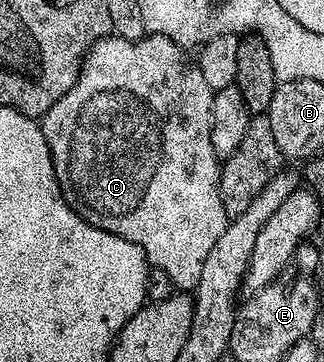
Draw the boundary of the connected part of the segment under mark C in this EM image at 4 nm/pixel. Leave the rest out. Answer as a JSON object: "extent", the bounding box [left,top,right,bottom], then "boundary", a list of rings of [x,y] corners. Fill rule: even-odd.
{"extent":[40,34,228,292],"boundary":[[[159,34],[143,36],[136,42],[130,42],[128,39],[119,38],[117,36],[101,38],[101,40],[99,40],[99,42],[87,52],[86,57],[82,59],[82,70],[78,74],[76,84],[72,84],[72,88],[68,88],[68,92],[64,92],[64,96],[60,96],[60,100],[56,100],[56,104],[52,104],[52,108],[48,108],[48,112],[43,114],[40,119],[40,125],[44,132],[44,140],[50,149],[54,171],[58,177],[58,183],[62,189],[62,195],[66,198],[66,203],[70,205],[70,207],[88,224],[92,224],[101,230],[112,232],[124,240],[132,240],[132,244],[136,244],[145,252],[146,261],[151,267],[153,267],[153,269],[168,272],[168,280],[172,280],[174,289],[178,292],[193,291],[194,287],[198,285],[200,272],[204,268],[204,260],[208,260],[208,252],[212,252],[212,247],[216,244],[216,240],[220,240],[220,236],[224,236],[224,232],[228,225],[228,215],[224,212],[224,204],[220,200],[220,188],[218,187],[220,184],[220,159],[217,152],[212,148],[212,100],[214,99],[214,90],[208,88],[208,83],[204,80],[203,74],[200,73],[200,68],[197,64],[191,61],[191,59],[189,62],[189,60],[186,59],[186,54],[187,51],[179,46],[178,43],[168,40]]]}

